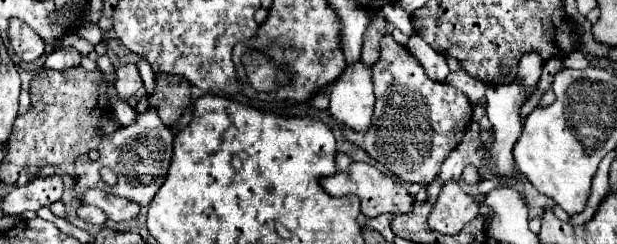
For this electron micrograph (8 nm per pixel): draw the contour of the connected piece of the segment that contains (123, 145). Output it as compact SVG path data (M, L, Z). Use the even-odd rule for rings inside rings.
M154 109L140 113L132 125L118 127L114 133L110 133L102 139L100 159L96 163L86 163L88 173L82 173L80 179L76 181L74 197L80 199L88 187L98 187L98 189L104 187L104 191L108 191L110 195L118 195L118 197L138 203L140 207L146 207L166 179L170 157L172 157L172 141L174 141L174 133L160 121L160 117L156 115ZM100 167L108 167L116 173L116 177L118 177L116 185L106 185L102 181L102 177L98 173Z

